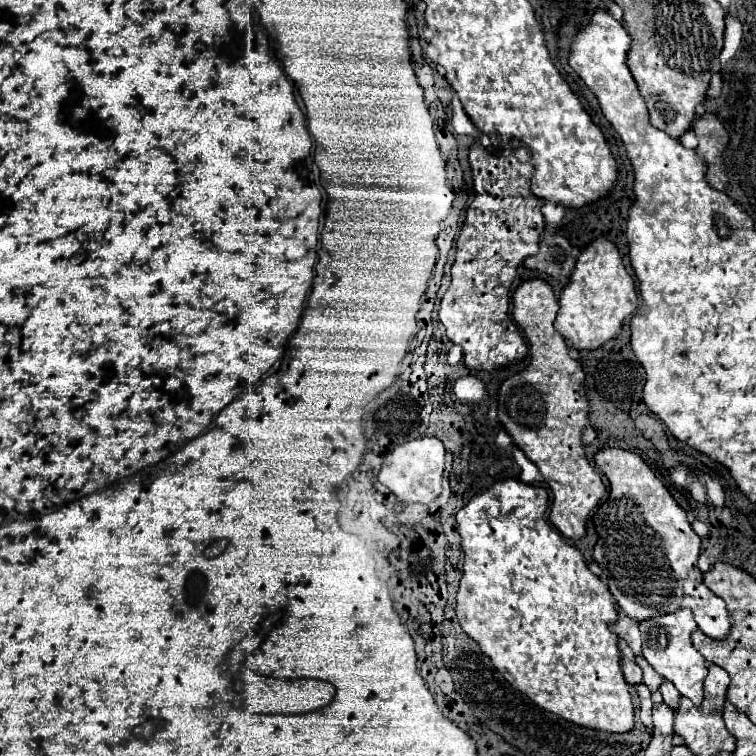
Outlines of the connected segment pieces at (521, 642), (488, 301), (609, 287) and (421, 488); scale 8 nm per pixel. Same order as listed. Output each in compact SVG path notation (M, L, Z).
M506 479L496 483L494 487L486 489L480 495L474 495L466 507L462 507L456 513L458 521L458 531L462 537L462 549L464 549L464 573L458 589L458 603L456 603L456 615L458 621L464 629L464 633L476 641L478 649L490 657L492 665L502 673L502 677L520 693L524 693L530 701L534 701L538 707L544 711L562 717L574 725L596 729L596 731L606 731L606 733L628 733L634 729L634 711L632 711L632 697L628 691L628 685L622 679L620 671L620 651L618 651L618 637L610 631L610 625L616 623L618 611L616 611L616 601L612 593L608 591L606 583L602 583L584 563L582 553L568 545L564 537L544 519L548 511L548 493L544 487L534 487L526 485L516 479Z
M478 143L470 149L474 201L468 207L466 221L456 241L452 283L438 311L448 339L462 347L464 365L468 369L492 373L528 355L518 325L510 315L510 289L520 263L528 255L538 253L540 235L544 231L544 217L540 213L542 201L530 191L530 159L528 147L520 147L506 157L492 155Z
M600 237L590 243L576 261L570 283L560 295L560 311L554 327L568 341L570 347L600 349L612 337L618 337L622 323L638 309L638 295L632 277L624 269L622 257L612 241Z
M418 437L398 445L384 457L380 469L380 483L386 485L400 501L406 503L428 503L442 491L442 469L444 469L444 445L438 437Z

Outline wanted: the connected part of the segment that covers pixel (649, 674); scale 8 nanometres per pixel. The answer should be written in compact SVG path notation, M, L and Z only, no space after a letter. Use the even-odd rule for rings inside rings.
M640 657L638 659L638 665L640 665L640 669L642 669L642 673L644 673L644 685L650 689L650 691L658 691L658 687L664 683L664 679L660 677L660 675L656 675L654 673L654 669L650 667L650 663L646 663L646 659L644 657Z

